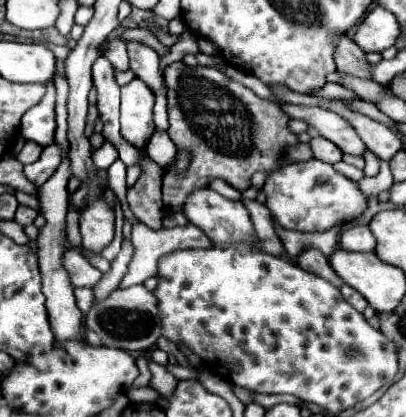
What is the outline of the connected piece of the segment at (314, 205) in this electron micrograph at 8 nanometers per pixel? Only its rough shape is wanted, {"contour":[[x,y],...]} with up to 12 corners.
{"contour":[[317,158],[273,170],[263,192],[287,230],[361,216],[359,186]]}

